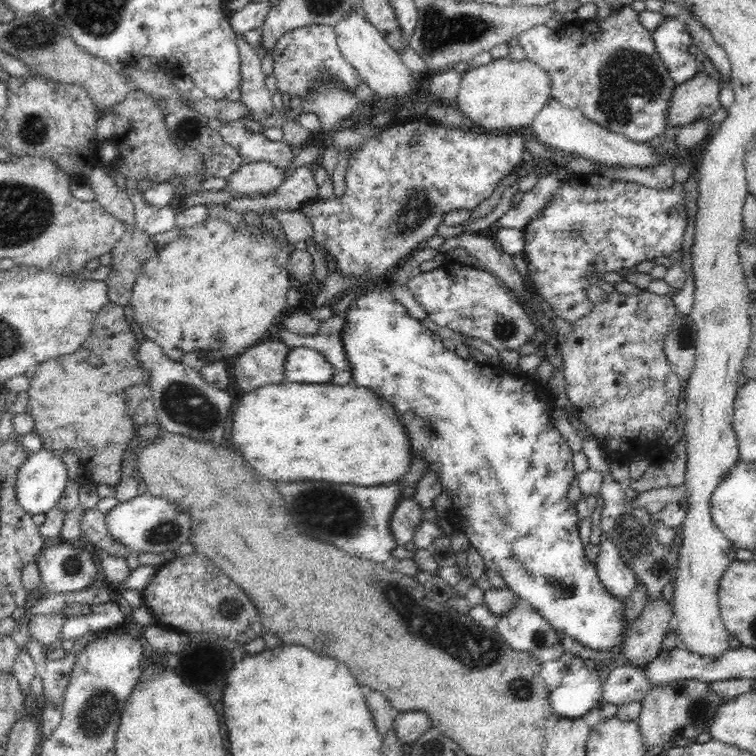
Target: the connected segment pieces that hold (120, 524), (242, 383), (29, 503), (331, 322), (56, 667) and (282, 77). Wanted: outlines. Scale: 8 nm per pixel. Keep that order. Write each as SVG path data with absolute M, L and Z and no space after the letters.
M148 494L138 495L132 500L119 502L106 513L107 531L118 543L122 543L130 552L162 554L176 551L178 547L189 540L191 535L190 515L158 496Z
M269 338L244 349L234 362L236 384L246 392L285 381L285 360L290 347Z
M44 448L31 454L16 475L18 504L30 514L45 514L56 506L68 484L64 460Z
M332 315L322 321L318 334L308 336L308 348L321 352L333 366L333 374L349 370L349 362L342 346L342 326L346 324L345 315Z
M31 638L28 641L26 649L33 658L37 674L40 675L44 684L46 705L51 703L60 705L64 699L65 687L69 684L73 672L73 664L80 648L76 648L75 654L70 653L68 656L58 660L48 659L45 653L49 648L44 647L35 638Z
M309 24L283 34L271 50L273 73L277 80L277 90L288 101L289 98L306 100L306 92L324 78L331 78L354 92L361 78L357 70L344 58L337 43L334 27L326 24Z

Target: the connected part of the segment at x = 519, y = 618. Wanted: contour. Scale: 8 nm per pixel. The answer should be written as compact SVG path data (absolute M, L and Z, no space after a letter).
M517 601L497 620L495 629L512 650L527 652L540 663L559 660L564 655L560 634L533 607Z

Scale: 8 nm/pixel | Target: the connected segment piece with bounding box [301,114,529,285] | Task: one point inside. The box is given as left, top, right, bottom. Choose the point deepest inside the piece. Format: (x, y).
(397, 193)

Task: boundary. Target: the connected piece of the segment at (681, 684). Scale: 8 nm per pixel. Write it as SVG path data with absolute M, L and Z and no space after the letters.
M698 680L675 681L668 685L651 687L642 704L637 718L644 749L650 750L665 742L694 739L707 731L718 708L726 704L728 697L720 697L710 688L710 684Z

